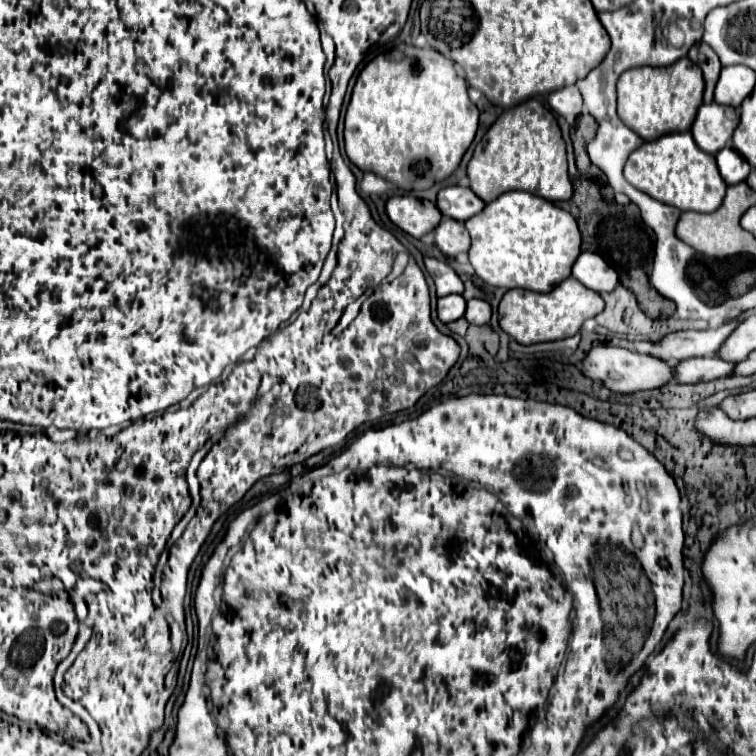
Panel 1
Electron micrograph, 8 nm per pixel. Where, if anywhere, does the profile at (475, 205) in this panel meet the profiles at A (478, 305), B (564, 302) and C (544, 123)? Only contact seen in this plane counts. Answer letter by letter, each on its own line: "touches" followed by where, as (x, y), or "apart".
A: apart
B: apart
C: touches (475, 193)

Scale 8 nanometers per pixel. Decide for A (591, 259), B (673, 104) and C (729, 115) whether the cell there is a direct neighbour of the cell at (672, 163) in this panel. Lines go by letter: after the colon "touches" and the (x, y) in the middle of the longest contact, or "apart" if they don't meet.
A: apart
B: touches (666, 134)
C: touches (699, 146)

